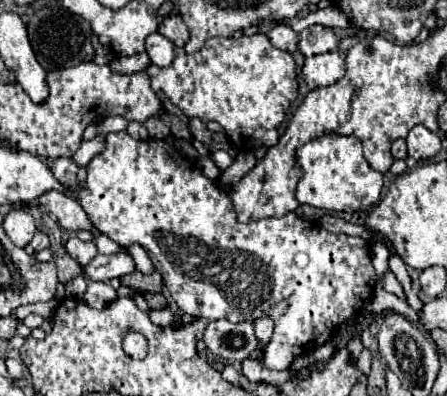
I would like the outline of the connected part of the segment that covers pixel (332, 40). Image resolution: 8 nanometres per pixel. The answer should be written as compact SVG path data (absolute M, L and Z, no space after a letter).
M310 25L300 33L298 47L306 57L312 57L318 53L330 53L338 49L338 37L334 35L332 29L324 25Z

